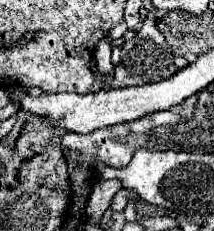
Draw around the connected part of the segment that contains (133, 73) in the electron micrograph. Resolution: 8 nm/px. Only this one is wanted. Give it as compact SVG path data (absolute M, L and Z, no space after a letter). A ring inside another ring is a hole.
M145 19L141 31L135 33L133 39L125 41L123 49L125 49L125 55L123 55L121 63L115 67L115 73L113 73L115 87L129 87L129 85L155 83L155 81L169 79L171 75L175 75L175 73L179 71L177 65L175 65L175 61L173 61L171 47L167 45L163 33L157 29L157 23L155 23L153 19Z

